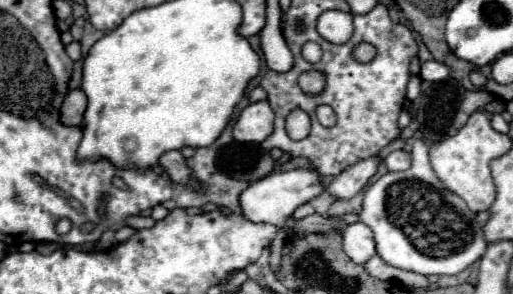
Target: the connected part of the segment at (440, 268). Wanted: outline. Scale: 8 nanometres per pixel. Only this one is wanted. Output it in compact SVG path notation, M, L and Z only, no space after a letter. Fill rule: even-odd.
M415 135L411 167L383 175L367 189L361 221L373 229L377 255L385 263L421 275L457 275L487 249L477 213L435 175L429 163L429 145L421 135Z

